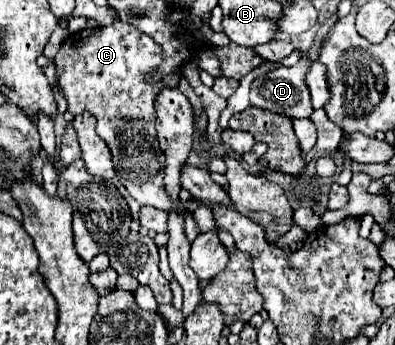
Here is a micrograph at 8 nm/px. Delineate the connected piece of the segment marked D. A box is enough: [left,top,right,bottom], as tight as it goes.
[250,61,312,119]

